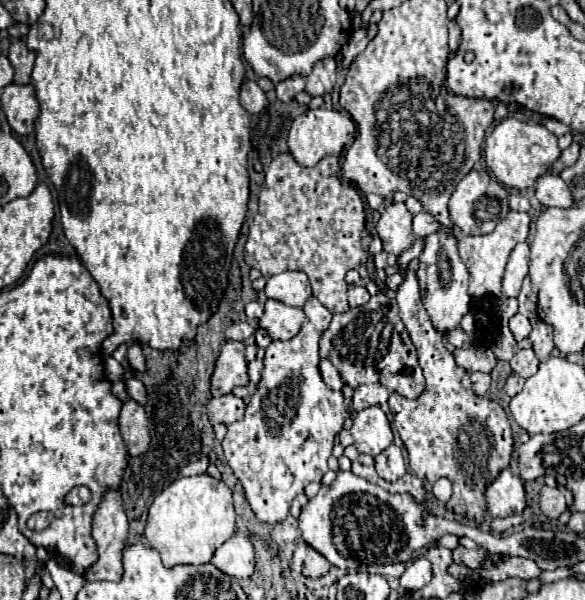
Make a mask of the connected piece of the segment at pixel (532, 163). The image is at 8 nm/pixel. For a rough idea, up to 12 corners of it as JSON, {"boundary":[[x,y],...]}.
{"boundary":[[502,119],[484,141],[488,169],[528,189],[560,155],[542,123]]}

